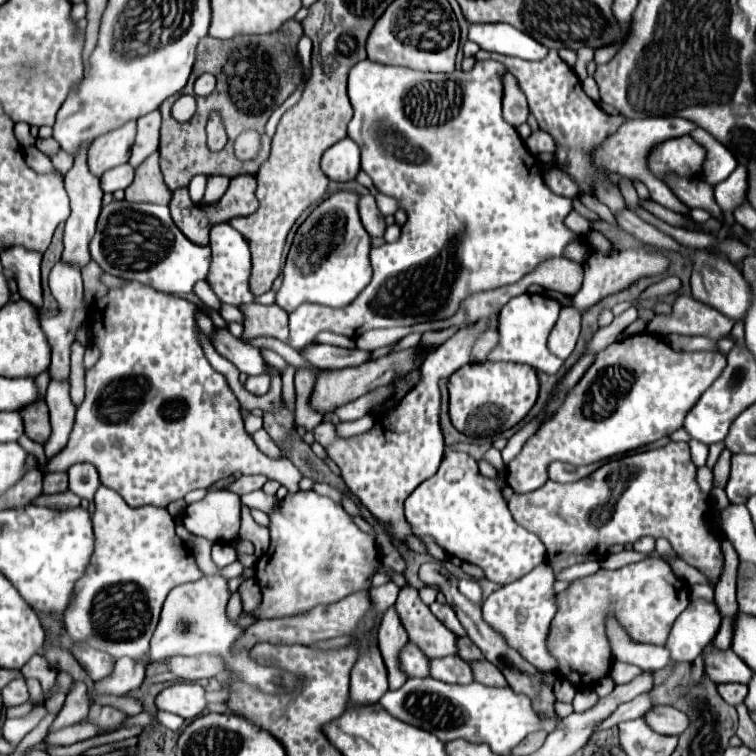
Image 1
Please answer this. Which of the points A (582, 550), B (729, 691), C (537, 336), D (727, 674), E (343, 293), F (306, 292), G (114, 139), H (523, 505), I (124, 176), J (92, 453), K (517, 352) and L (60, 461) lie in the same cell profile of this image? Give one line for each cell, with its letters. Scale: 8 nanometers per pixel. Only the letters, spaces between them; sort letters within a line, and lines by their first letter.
A H
B
C K
D
E F
G
I
J L

